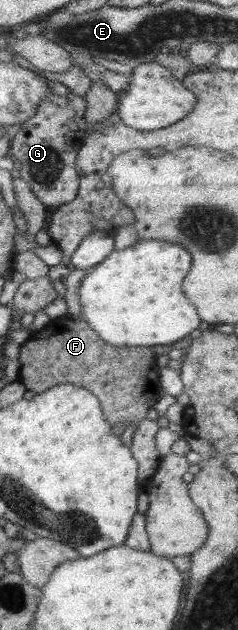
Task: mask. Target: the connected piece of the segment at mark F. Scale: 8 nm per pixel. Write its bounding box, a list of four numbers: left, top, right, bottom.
[18,315,160,427]

